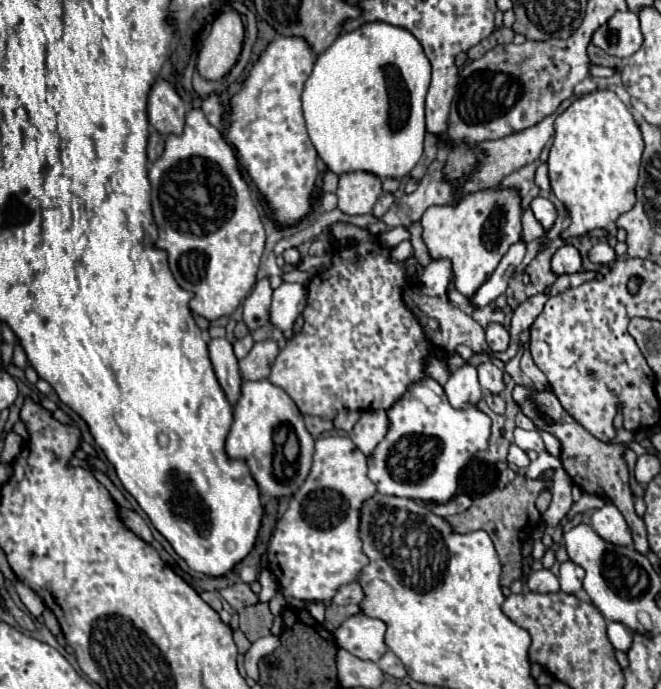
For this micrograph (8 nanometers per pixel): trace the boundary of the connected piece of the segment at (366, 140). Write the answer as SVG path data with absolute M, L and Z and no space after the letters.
M364 23L362 27L358 27L356 31L350 33L342 33L318 59L316 65L312 69L312 75L308 77L306 85L304 85L304 93L302 93L302 109L304 109L304 119L306 119L306 127L308 127L308 135L312 145L316 147L320 159L326 163L326 167L336 173L336 175L344 175L344 173L354 173L354 171L366 171L372 173L376 177L406 177L414 165L420 161L422 157L422 143L424 143L424 135L426 135L426 125L424 125L424 97L428 93L430 87L430 61L424 55L424 49L420 45L420 41L406 29L402 27L394 27L388 23Z

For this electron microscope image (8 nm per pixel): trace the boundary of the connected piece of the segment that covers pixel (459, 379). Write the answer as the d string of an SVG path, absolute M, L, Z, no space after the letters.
M464 365L456 373L452 373L448 383L444 385L444 393L450 401L450 405L456 409L478 405L478 401L482 399L482 389L478 383L476 367Z

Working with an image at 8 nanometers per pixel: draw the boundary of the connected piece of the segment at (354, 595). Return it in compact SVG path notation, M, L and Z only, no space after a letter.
M354 581L354 583L348 583L348 585L340 587L340 591L336 593L334 601L336 601L338 605L348 605L348 603L360 605L360 603L364 601L364 591L362 591L360 583L358 583L358 581Z

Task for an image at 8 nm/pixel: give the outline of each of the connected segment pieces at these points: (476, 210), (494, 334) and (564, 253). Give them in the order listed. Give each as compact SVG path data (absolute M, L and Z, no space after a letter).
M476 191L468 193L458 205L428 209L420 221L422 241L426 243L432 259L448 259L452 263L454 289L464 297L472 297L474 291L484 283L488 273L496 269L510 245L520 241L520 217L520 197L516 195L516 191Z
M490 323L488 329L486 329L486 343L492 351L506 351L508 349L508 343L510 343L510 335L508 335L508 329L500 323Z
M562 245L552 257L552 271L558 275L570 275L580 269L580 253L570 245Z

